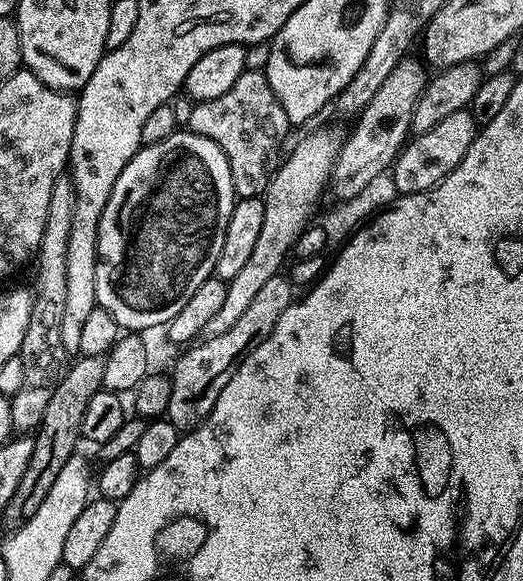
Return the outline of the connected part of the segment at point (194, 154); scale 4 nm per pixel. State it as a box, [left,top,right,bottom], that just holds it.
[95,131,236,331]

